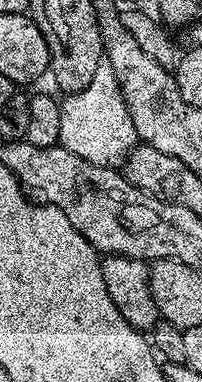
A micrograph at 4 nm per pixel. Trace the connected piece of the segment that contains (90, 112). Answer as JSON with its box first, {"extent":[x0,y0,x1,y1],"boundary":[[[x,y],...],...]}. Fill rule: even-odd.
{"extent":[58,62,139,168],"boundary":[[[103,62],[96,66],[96,75],[92,77],[92,82],[88,82],[84,90],[69,93],[61,101],[61,105],[58,139],[61,147],[84,158],[84,162],[92,162],[96,166],[118,168],[125,165],[126,157],[139,143],[139,138],[136,126],[132,126],[120,82],[116,82],[116,74],[110,64]]]}

